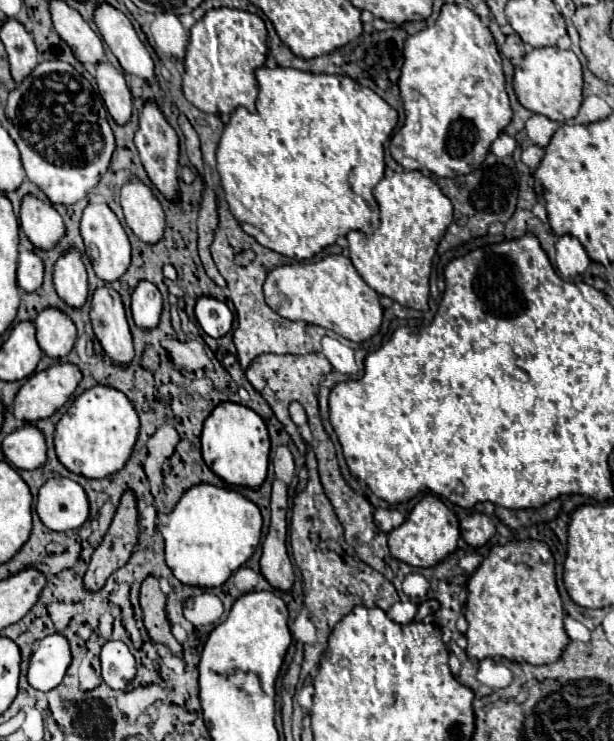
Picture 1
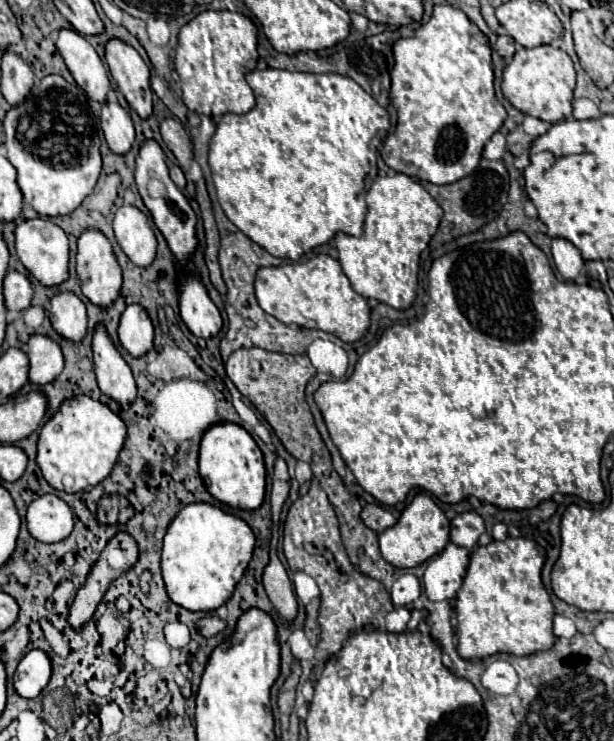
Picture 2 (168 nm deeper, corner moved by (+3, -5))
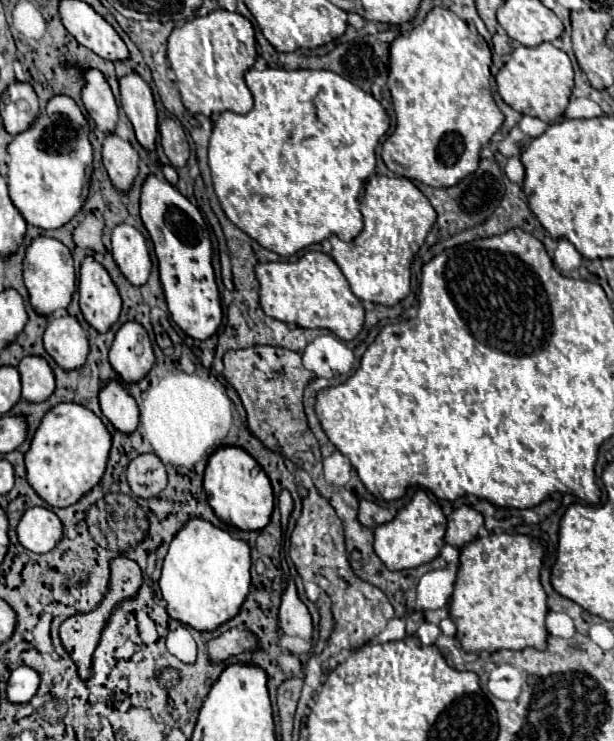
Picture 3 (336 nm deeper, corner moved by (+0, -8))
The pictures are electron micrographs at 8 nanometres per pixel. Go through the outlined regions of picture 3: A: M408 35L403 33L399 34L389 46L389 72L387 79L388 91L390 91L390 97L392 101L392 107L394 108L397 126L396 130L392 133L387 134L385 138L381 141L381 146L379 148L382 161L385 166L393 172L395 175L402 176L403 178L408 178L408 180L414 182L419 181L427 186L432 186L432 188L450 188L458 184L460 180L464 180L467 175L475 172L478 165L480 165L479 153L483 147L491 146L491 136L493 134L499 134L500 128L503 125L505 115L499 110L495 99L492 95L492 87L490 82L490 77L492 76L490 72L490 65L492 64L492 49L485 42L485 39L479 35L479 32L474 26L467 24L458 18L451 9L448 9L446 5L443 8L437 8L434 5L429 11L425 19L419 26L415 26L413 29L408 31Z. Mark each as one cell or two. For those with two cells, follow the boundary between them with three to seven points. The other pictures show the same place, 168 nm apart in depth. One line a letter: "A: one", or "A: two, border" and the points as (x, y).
A: one

